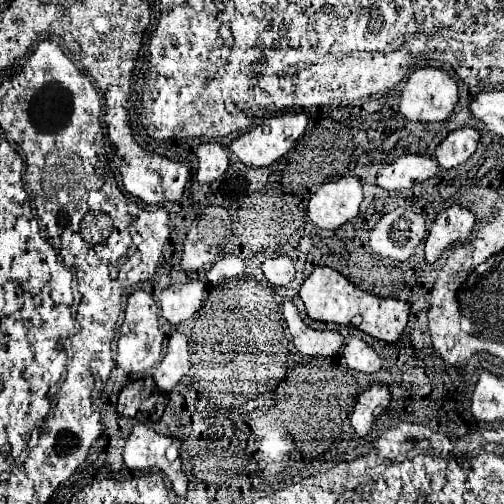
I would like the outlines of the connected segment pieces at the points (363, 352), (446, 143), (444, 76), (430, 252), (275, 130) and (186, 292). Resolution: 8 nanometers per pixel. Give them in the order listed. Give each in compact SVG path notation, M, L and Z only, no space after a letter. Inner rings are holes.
M351 336L349 342L343 346L343 358L349 368L355 368L359 372L375 372L381 368L379 354L357 336Z
M471 126L453 130L435 150L435 158L437 158L439 166L455 168L455 166L463 164L475 152L479 140L481 140L481 132Z
M425 66L417 68L403 92L401 114L413 122L443 122L459 102L459 90L455 80L441 68Z
M451 206L443 210L427 236L425 242L425 258L427 262L435 262L451 244L465 240L475 224L475 214L465 206Z
M305 114L273 116L255 126L251 132L235 138L229 148L247 166L269 166L293 148L295 140L305 132L305 128Z
M191 280L185 284L173 284L161 292L161 314L171 324L181 324L189 320L201 306L205 284L201 280Z

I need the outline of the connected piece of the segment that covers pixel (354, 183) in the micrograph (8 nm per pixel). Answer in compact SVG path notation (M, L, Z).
M347 176L319 186L309 198L307 214L317 228L337 230L357 216L361 200L363 192L359 178Z

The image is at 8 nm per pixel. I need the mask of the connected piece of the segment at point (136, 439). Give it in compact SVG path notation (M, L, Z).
M137 424L127 438L123 460L129 470L157 468L169 478L171 488L177 496L183 496L187 492L187 476L181 470L177 438L157 434L155 430Z

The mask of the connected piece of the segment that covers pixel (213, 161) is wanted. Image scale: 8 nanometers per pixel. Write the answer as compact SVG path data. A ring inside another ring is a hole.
M219 142L201 144L197 150L197 158L199 158L199 166L195 178L199 184L207 184L221 178L229 166L229 156Z

